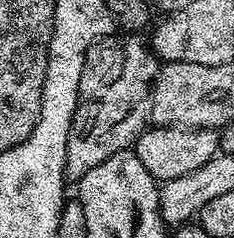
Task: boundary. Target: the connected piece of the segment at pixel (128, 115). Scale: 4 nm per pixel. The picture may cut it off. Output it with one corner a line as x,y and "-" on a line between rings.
131,36
123,42
125,68
121,76
98,100
84,101
73,116
73,124
67,133
65,144
65,175
68,179
78,180
97,164
102,164
122,150
134,147
139,135
149,126
148,106
151,100
151,84
159,74
160,59
156,58
150,45
142,37

